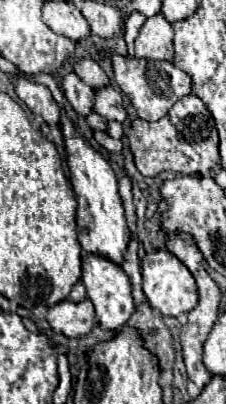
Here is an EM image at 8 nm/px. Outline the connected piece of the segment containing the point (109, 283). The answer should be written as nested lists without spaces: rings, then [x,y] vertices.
[[[87,254],[81,280],[83,280],[85,288],[87,288],[87,298],[95,306],[99,326],[103,330],[113,330],[113,332],[121,330],[125,326],[125,322],[129,320],[129,316],[133,314],[133,310],[135,310],[133,296],[131,296],[131,282],[129,282],[129,276],[123,272],[123,268],[109,262],[109,260],[105,260],[105,258]]]

